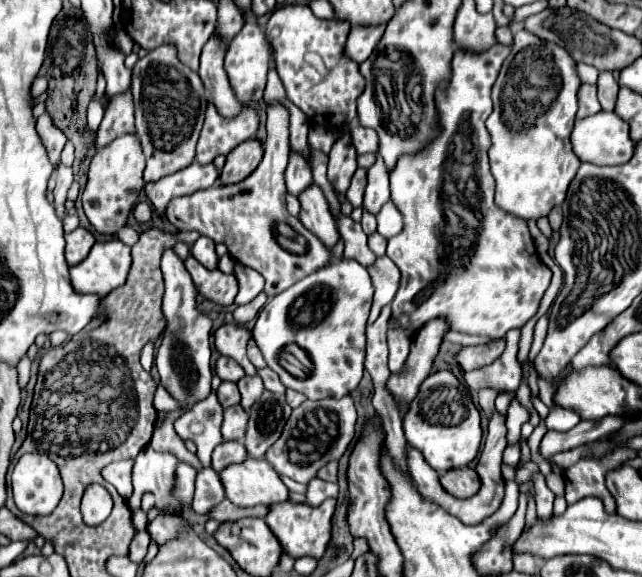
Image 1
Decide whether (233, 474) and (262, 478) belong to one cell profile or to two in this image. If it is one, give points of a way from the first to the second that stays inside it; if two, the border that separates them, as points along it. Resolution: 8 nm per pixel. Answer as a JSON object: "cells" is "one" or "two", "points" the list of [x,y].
{"cells":"one","points":[[248,476]]}

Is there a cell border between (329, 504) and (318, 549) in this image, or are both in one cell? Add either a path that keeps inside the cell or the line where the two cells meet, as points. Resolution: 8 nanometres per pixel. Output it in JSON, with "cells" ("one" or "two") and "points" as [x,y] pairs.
{"cells":"one","points":[[322,527]]}

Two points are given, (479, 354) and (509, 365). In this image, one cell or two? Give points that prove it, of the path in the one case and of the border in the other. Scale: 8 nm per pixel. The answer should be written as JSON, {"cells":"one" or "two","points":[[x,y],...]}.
{"cells":"two","points":[[466,372],[491,365],[496,361],[505,351],[505,337]]}

